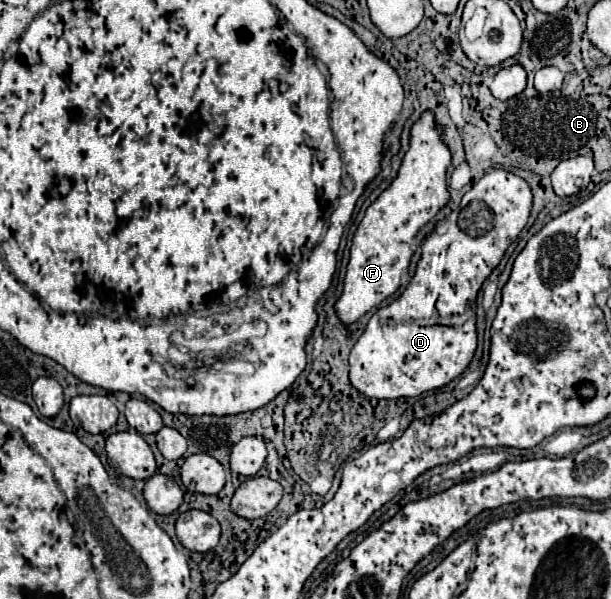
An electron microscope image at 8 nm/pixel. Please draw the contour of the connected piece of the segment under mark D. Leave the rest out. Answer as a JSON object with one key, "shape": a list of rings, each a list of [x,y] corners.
{"shape":[[[491,170],[479,182],[475,182],[473,188],[463,196],[461,206],[457,210],[457,218],[455,220],[447,218],[447,232],[443,236],[431,232],[423,240],[421,246],[423,252],[413,280],[395,302],[379,308],[371,316],[365,332],[351,350],[349,380],[363,396],[387,400],[419,396],[423,392],[449,384],[469,366],[477,348],[477,332],[475,332],[477,292],[483,280],[501,262],[509,244],[519,236],[523,226],[527,224],[531,200],[533,200],[531,188],[523,178],[507,170]]]}

